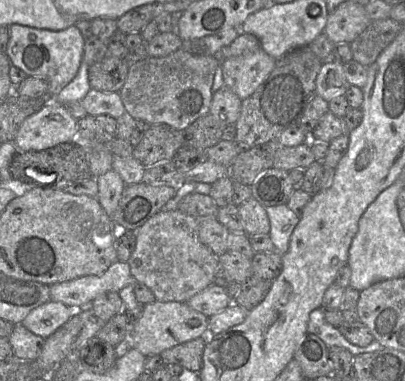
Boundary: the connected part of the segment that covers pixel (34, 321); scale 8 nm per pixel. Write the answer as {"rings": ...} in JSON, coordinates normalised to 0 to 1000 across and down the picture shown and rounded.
{"rings":[[[121,787],[79,814],[54,843],[54,853],[81,877],[114,890],[180,827],[183,814],[165,801]]]}

